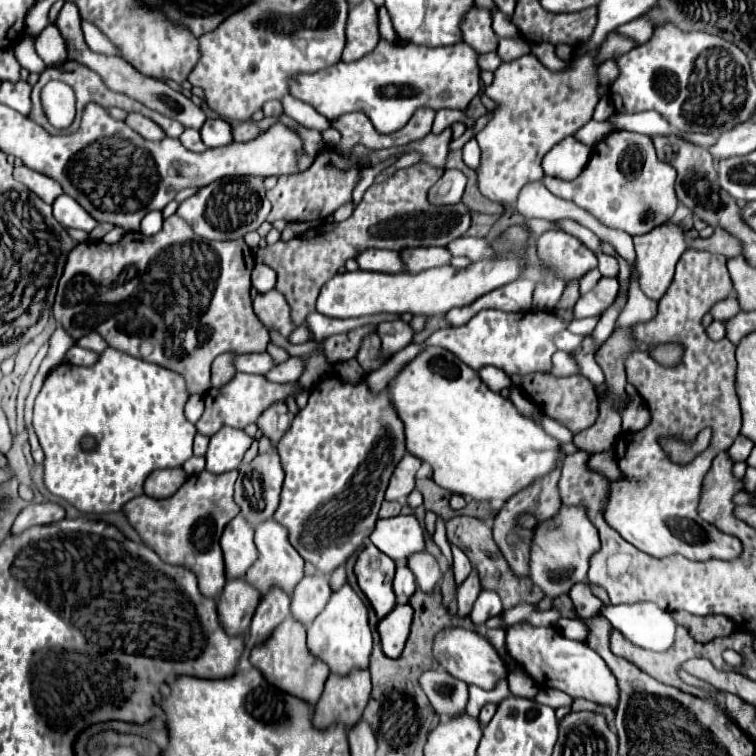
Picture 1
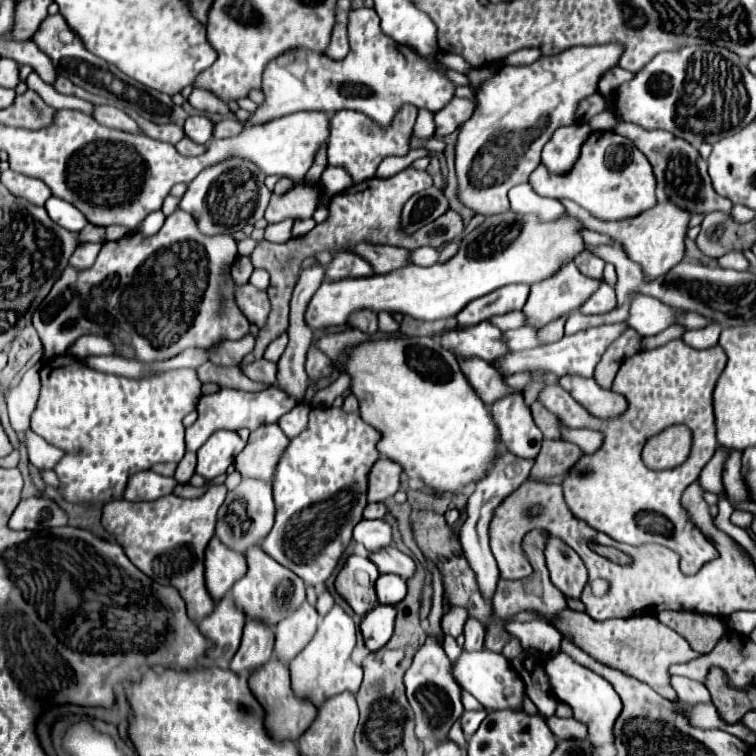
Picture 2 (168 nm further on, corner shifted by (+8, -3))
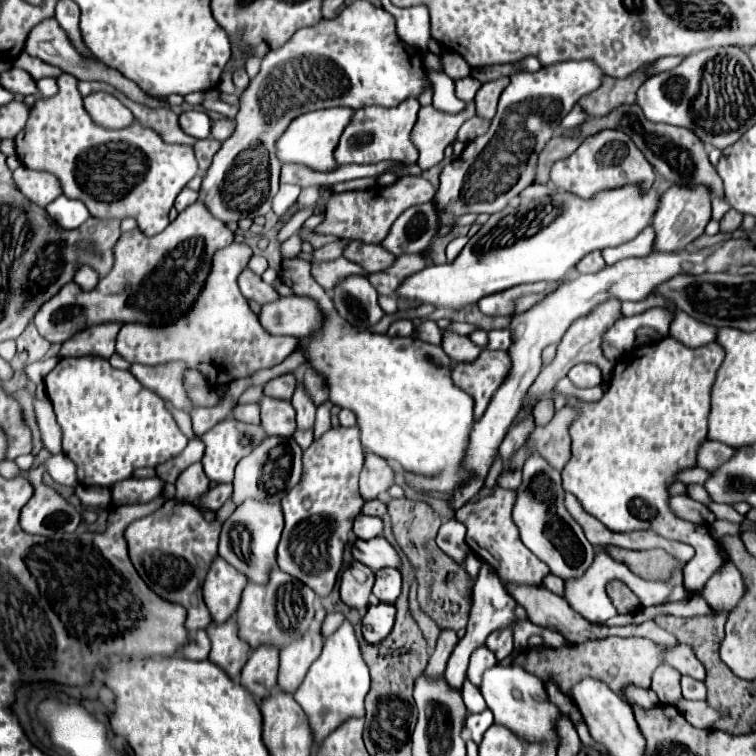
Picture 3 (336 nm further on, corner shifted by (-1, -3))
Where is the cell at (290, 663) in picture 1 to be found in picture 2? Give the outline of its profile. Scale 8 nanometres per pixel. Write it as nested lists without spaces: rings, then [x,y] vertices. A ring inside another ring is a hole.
[[[270,659],[264,667],[258,667],[248,677],[250,691],[256,695],[256,701],[264,707],[264,727],[268,727],[268,735],[274,739],[292,739],[296,741],[316,719],[316,707],[308,701],[300,701],[294,697],[290,687],[290,671],[288,665],[280,663],[278,659]]]

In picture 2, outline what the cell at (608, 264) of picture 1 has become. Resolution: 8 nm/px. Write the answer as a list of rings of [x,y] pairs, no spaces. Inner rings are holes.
[[[584,251],[582,255],[578,255],[574,259],[576,267],[588,275],[588,277],[594,277],[594,279],[602,279],[602,269],[604,269],[604,261],[600,257],[594,257],[590,255],[590,251]]]

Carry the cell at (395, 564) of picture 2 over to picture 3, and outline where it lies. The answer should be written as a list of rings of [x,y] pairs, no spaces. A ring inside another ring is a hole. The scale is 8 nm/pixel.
[[[375,537],[369,541],[357,539],[353,545],[353,555],[357,561],[365,563],[373,571],[379,571],[383,567],[401,567],[401,557],[393,549],[393,545],[385,537]]]

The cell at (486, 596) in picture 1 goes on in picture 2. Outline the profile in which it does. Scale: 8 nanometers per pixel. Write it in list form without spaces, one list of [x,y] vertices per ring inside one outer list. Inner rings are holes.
[[[468,619],[464,625],[464,651],[482,651],[484,649],[484,625],[476,619]]]

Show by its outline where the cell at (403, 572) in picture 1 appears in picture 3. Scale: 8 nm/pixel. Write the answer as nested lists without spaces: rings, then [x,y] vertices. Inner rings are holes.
[[[379,569],[379,571],[375,571],[373,595],[381,603],[395,603],[401,595],[401,587],[403,587],[403,577],[397,569]]]

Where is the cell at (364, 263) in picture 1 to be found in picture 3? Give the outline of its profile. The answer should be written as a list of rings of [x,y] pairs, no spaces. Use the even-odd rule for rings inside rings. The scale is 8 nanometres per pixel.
[[[343,257],[333,259],[333,261],[329,261],[329,263],[313,265],[313,277],[315,277],[317,283],[325,289],[325,293],[331,293],[341,281],[345,281],[345,279],[351,277],[351,275],[369,277],[369,273],[367,273],[361,265],[357,265],[357,263],[349,261],[349,259],[343,259]]]

